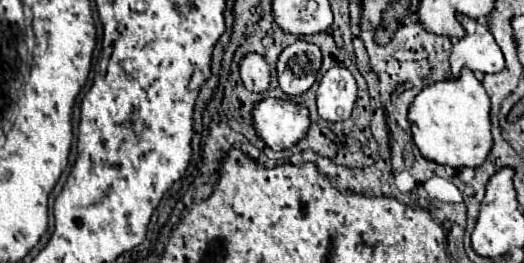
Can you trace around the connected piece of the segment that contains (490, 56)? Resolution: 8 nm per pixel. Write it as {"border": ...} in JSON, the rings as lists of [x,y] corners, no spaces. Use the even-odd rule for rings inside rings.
{"border":[[[458,16],[460,24],[466,30],[466,38],[454,42],[450,52],[450,69],[454,78],[460,76],[462,68],[470,68],[472,72],[496,74],[504,70],[504,54],[500,46],[494,42],[486,24],[472,20],[468,16]]]}

